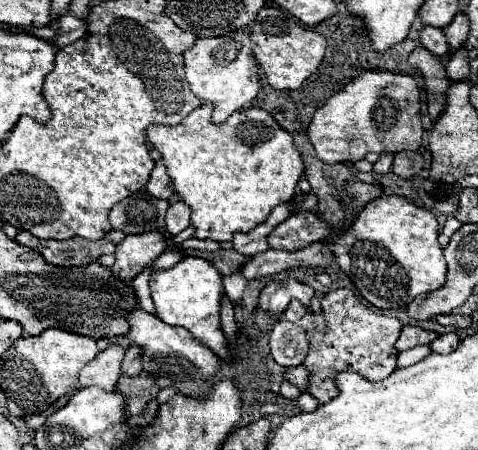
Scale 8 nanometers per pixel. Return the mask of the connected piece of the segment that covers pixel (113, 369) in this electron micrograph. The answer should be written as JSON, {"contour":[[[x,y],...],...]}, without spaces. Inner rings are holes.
{"contour":[[[115,344],[97,354],[89,364],[85,364],[79,372],[79,384],[85,386],[99,386],[107,392],[115,390],[115,382],[119,380],[119,366],[123,360],[125,348]]]}

